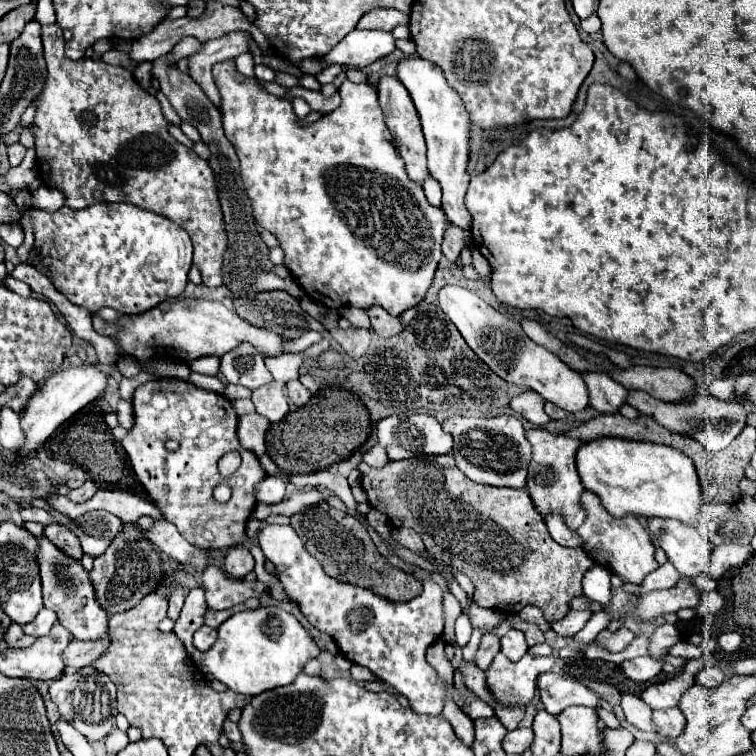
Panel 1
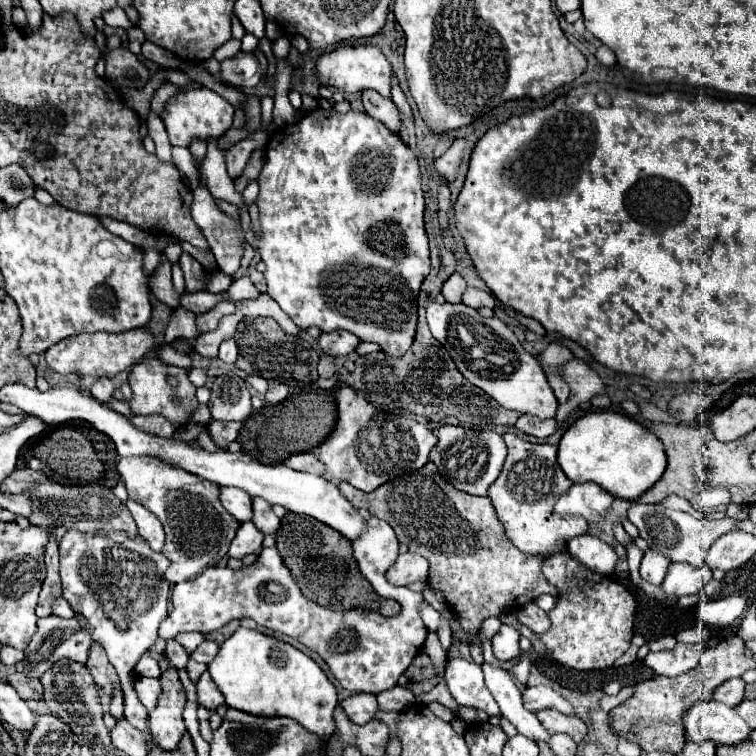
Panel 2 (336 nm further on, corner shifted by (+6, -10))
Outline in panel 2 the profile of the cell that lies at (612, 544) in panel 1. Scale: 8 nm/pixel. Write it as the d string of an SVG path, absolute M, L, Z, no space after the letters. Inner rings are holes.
M574 483L556 503L560 515L580 515L588 523L598 523L610 509L614 497L598 483Z

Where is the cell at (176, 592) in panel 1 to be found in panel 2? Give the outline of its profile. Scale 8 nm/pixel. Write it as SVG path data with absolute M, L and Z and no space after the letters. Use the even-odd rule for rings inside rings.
M170 639L170 641L166 641L166 657L174 663L174 667L178 667L178 669L186 669L186 663L188 663L188 659L190 659L190 655L186 653L186 649L180 645L180 643L176 643L174 639Z

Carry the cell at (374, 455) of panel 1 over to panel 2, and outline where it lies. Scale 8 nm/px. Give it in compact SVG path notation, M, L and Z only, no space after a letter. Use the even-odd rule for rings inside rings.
M298 453L292 455L284 461L286 467L290 469L298 469L298 471L306 471L306 473L316 473L322 475L322 463L318 463L318 459L312 453Z

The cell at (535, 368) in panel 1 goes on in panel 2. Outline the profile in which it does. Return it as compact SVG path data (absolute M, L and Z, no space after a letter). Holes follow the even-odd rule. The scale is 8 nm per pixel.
M430 303L426 307L428 325L432 331L432 337L438 339L454 359L458 371L476 387L480 387L484 393L488 393L492 399L496 399L504 409L514 409L520 413L536 415L538 419L550 419L556 415L558 401L548 385L546 373L540 367L540 363L524 351L516 335L508 325L504 325L500 319L492 317L480 317L476 309L470 309L464 303L452 305L452 303ZM470 349L484 349L482 359L470 359Z

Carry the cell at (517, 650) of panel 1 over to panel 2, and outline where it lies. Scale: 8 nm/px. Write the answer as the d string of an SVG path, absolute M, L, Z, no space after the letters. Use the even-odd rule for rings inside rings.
M502 625L500 631L492 637L494 657L500 659L500 661L510 661L510 659L518 657L518 655L520 655L518 639L520 639L520 633L518 633L514 627Z

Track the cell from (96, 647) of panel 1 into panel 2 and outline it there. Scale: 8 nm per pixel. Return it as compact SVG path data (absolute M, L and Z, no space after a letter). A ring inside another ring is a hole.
M10 673L10 675L4 677L4 681L10 683L24 701L28 701L28 699L40 699L42 697L40 679L28 679L22 673Z

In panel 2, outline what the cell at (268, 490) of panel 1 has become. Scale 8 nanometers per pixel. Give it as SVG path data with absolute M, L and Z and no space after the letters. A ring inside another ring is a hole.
M220 487L220 503L240 523L252 519L252 501L246 491L236 487Z

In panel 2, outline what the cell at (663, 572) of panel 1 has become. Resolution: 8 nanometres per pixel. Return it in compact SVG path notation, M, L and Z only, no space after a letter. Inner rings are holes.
M648 549L648 551L644 551L642 563L640 563L640 575L642 575L642 579L646 579L652 585L660 585L664 581L668 565L670 565L670 561L664 555L658 555L656 551Z

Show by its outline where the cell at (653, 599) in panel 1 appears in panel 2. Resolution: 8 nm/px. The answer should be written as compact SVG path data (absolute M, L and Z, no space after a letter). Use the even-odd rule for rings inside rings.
M670 563L662 589L666 595L682 597L700 593L712 579L712 569L704 563L702 567L692 567L688 563Z

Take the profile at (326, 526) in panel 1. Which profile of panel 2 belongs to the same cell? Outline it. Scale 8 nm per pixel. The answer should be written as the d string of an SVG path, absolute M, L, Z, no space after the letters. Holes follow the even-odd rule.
M286 513L282 517L280 529L276 531L276 547L284 559L284 565L294 575L304 597L310 601L332 609L332 611L348 611L352 609L366 609L376 611L380 615L392 617L400 613L400 605L392 599L382 599L374 593L370 583L362 577L354 557L352 557L352 543L336 529L296 513Z

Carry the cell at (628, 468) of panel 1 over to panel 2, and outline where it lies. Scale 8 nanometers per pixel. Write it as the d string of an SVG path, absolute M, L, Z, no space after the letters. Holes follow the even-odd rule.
M590 411L562 435L558 463L574 483L594 481L614 497L636 501L666 471L666 453L660 439L638 421L614 411Z

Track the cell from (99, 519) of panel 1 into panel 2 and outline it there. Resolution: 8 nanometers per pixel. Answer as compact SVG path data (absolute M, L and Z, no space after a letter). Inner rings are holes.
M70 529L60 539L60 577L62 577L64 599L70 603L76 615L84 617L86 627L92 635L92 641L100 643L102 649L108 653L108 659L116 667L116 673L122 679L124 689L130 687L128 683L130 671L134 669L136 661L150 649L150 645L154 645L154 641L158 639L158 625L168 615L166 605L168 605L170 585L164 579L164 571L168 567L170 567L170 561L162 553L152 551L150 545L140 535L132 539L124 531L80 533Z

